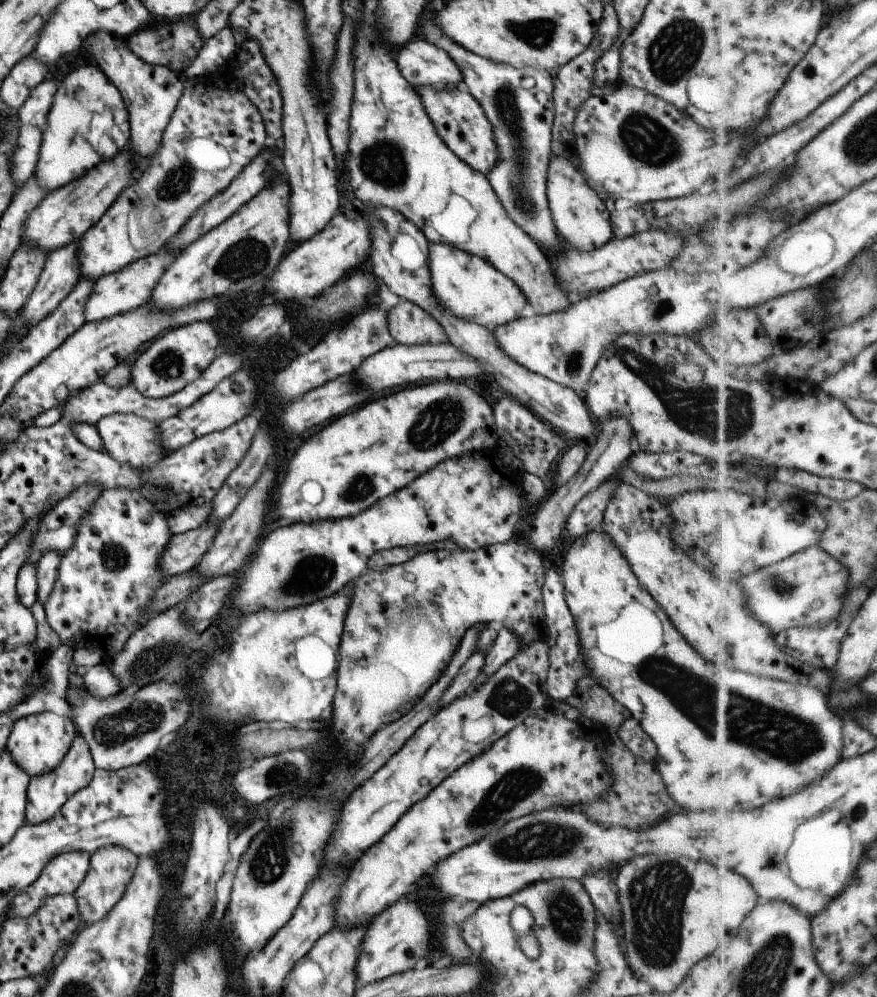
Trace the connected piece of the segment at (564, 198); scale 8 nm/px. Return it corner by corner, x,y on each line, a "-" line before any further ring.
554,155
548,164
546,180
552,220
554,220
558,234
566,240
568,246
582,250
582,252
592,252
592,250
606,246
610,240
615,238
610,220
611,213
606,208
605,199
594,192
588,186
588,182
584,184
584,178
570,164
570,160

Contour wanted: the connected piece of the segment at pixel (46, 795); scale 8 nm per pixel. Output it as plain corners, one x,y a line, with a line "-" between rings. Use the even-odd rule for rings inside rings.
78,733
66,752
66,756
60,760
58,766
46,774
29,778
27,786
27,803
25,808
25,820
30,824
40,824
50,820
62,808
62,805
79,790
82,790
91,780
94,766
90,749
84,737

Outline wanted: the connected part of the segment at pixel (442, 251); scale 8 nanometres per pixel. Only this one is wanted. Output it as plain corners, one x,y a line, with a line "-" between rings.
430,243
427,263
430,264
434,298
456,318
464,318
488,328
509,325
522,318
522,311
528,303
522,289
486,259
453,246

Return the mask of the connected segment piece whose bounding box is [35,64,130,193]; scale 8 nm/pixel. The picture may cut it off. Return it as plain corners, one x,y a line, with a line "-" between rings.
87,64
74,68
61,83
58,83
52,108
46,118
46,128
42,135
42,146
40,146
40,156
36,164
36,180
42,184
44,190
52,192
60,186
66,186
74,180
78,180
82,174
92,170
102,162
102,156
90,146
90,142
84,138
84,134
90,132
90,124
96,112
110,110
114,116
116,132
114,134
120,142
130,138
129,115
126,104
120,91
113,82
102,72
99,67

